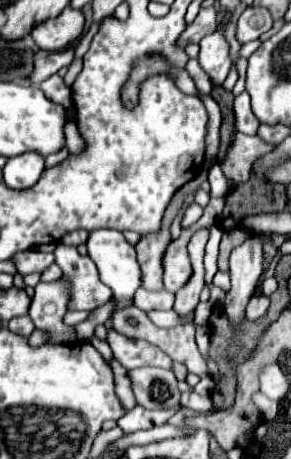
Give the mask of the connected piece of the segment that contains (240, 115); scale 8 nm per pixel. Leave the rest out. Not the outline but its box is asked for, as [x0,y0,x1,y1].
[234,92,260,136]

